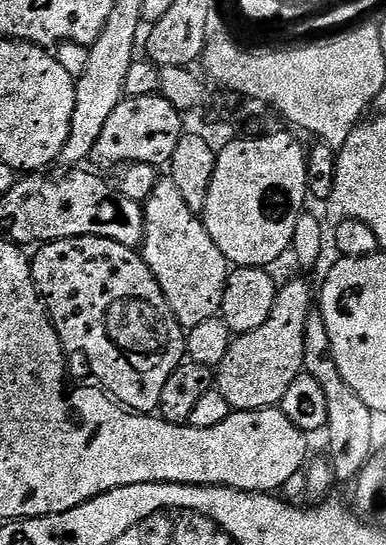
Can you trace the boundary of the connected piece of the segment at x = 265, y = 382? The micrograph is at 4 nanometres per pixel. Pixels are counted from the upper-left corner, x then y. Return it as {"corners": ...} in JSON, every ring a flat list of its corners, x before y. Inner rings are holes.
{"corners":[[293,279,290,283,282,282,277,289,275,297,275,309,271,309,271,317,267,321,263,321,263,325,259,325,259,329,251,329,251,333,243,333,234,338,233,344,227,349,227,357,223,357,223,361,215,369,215,387,216,390,223,393,223,397,227,397,230,408,233,411,258,411,264,407,277,407,285,399,287,389,291,389,291,385,303,374,305,366,303,365,303,339,305,330,307,329,307,321,309,316,315,311,315,291,308,287,301,279]]}

